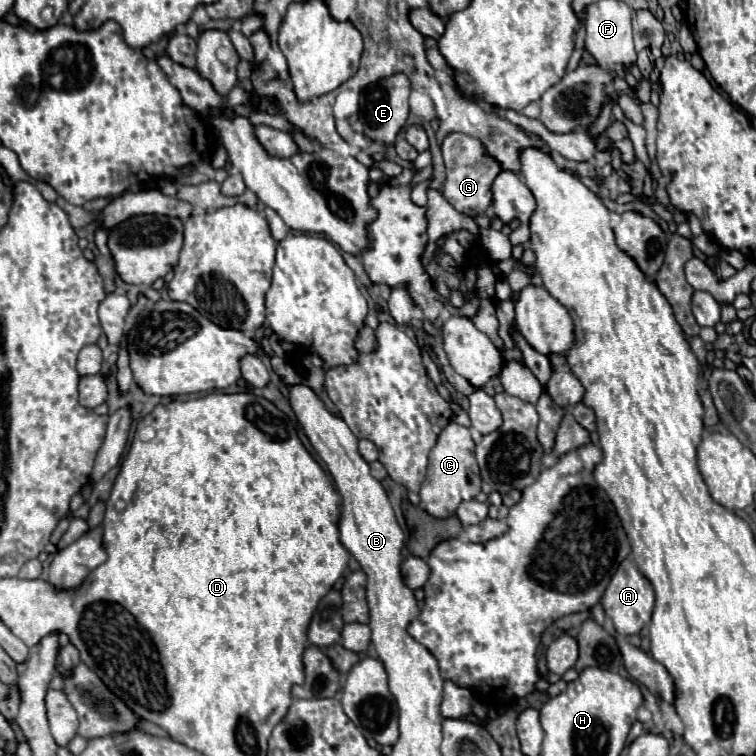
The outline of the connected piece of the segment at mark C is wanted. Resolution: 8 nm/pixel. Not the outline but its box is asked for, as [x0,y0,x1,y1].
[419,422,481,518]

